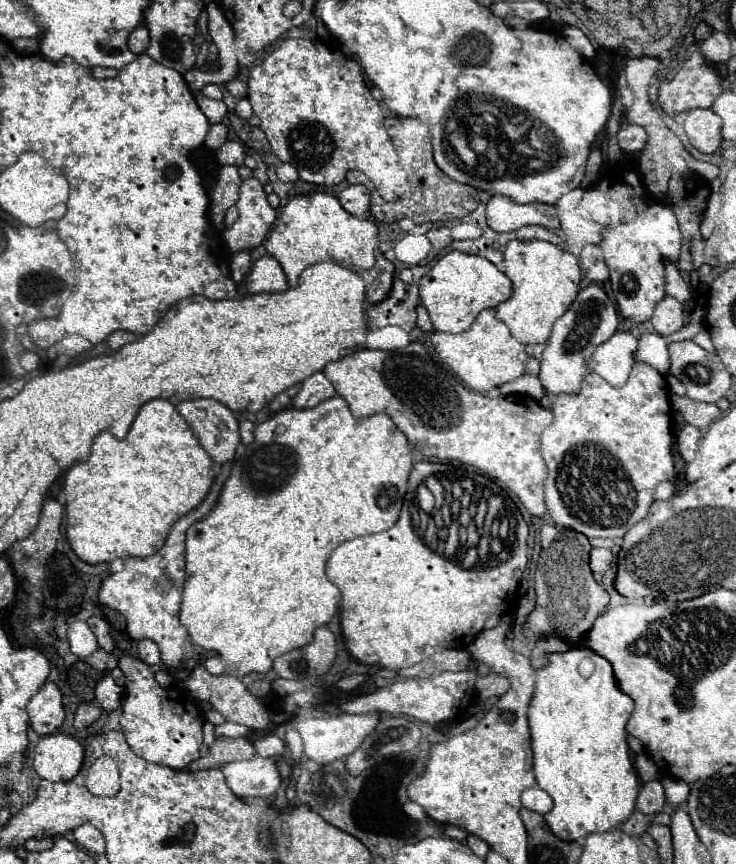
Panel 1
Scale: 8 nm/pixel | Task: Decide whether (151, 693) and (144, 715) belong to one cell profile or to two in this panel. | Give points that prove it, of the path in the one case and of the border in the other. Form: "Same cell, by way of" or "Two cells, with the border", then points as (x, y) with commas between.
Same cell, by way of (144, 704)

